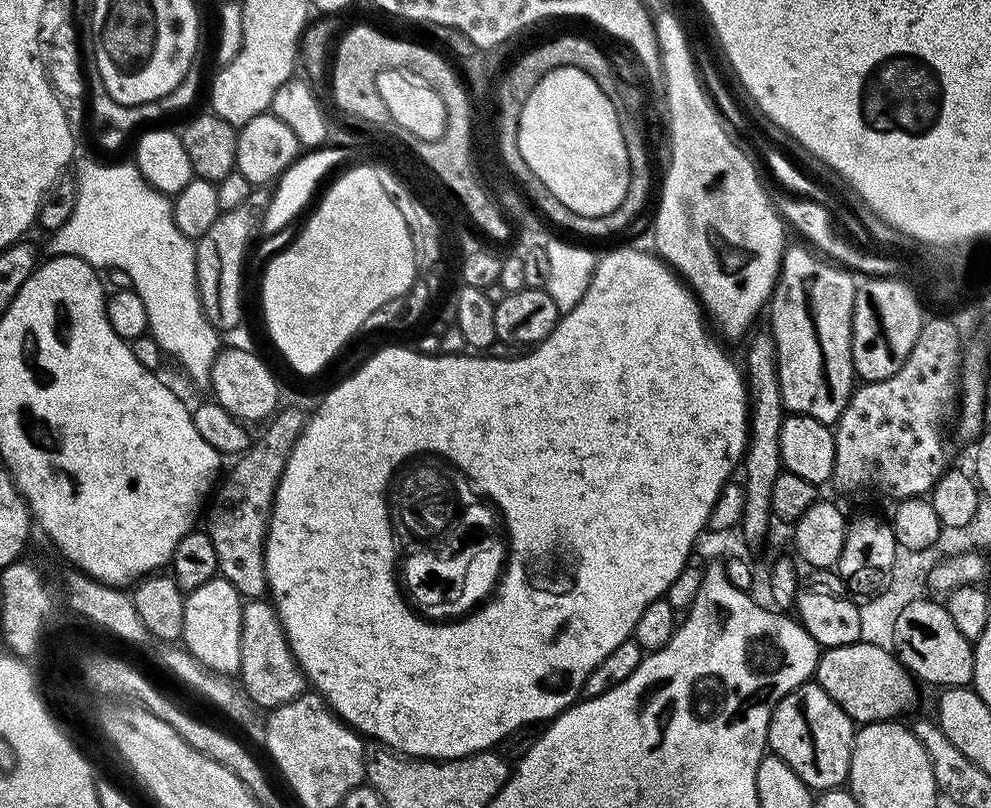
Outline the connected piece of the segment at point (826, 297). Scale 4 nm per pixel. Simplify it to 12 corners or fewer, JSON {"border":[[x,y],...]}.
{"border":[[823,262],[813,307],[828,404],[838,417],[856,386],[857,279]]}

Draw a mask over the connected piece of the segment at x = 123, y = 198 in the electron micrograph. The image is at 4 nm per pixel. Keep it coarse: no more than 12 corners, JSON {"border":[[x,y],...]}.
{"border":[[135,163],[84,164],[49,253],[117,268],[202,386],[196,246]]}

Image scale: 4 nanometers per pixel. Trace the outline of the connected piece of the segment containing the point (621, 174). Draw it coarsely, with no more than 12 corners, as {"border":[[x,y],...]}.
{"border":[[582,70],[522,106],[526,166],[562,206],[605,216],[630,162],[616,105]]}

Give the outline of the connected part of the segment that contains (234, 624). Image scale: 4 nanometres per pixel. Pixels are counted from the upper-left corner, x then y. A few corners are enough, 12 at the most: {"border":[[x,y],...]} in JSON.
{"border":[[226,577],[187,593],[182,644],[208,671],[242,662],[242,597]]}

